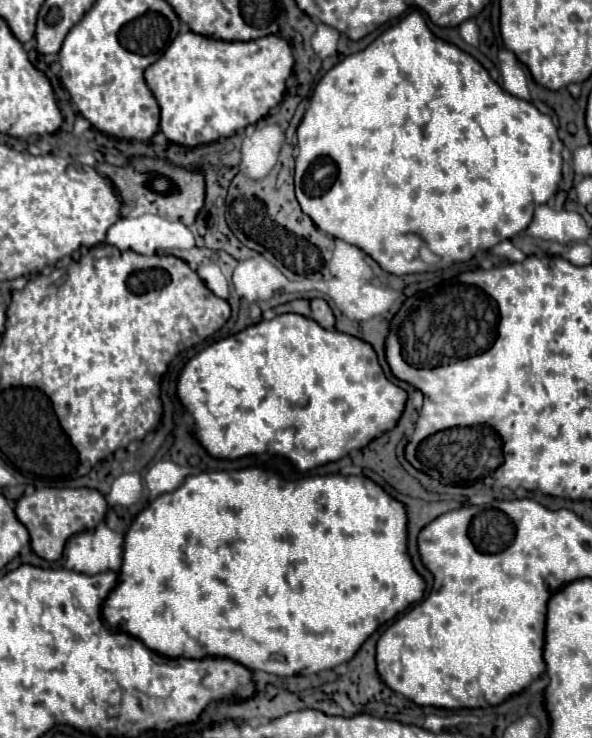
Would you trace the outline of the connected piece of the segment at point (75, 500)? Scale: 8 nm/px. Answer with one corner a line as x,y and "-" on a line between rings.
45,487
35,491
33,495
23,495
17,501
15,513
19,521
27,527
31,535
31,547
33,551
47,559
47,561
57,561
63,555
65,541
79,531
95,529
107,513
107,501
97,489
55,489
55,487

